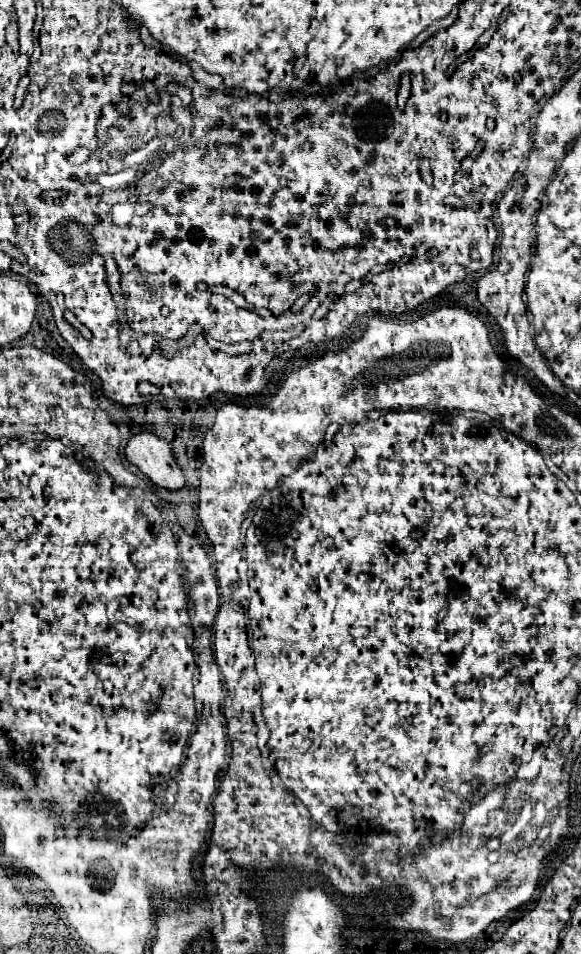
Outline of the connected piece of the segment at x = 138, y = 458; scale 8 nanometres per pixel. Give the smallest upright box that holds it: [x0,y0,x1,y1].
[125,432,185,490]

